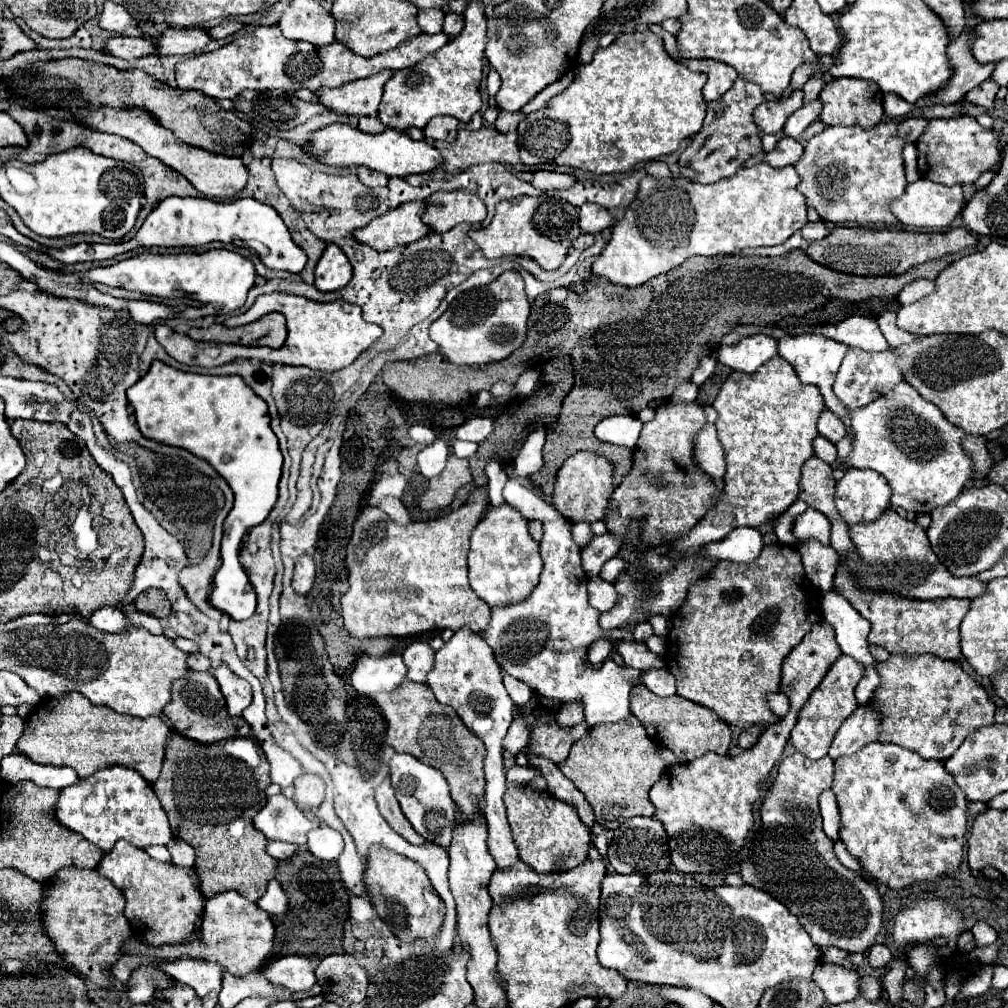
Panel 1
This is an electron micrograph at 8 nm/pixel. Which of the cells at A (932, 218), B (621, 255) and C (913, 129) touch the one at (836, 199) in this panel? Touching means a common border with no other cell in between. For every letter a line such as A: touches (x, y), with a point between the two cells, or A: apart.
A: touches (891, 203)
B: touches (798, 184)
C: touches (899, 135)

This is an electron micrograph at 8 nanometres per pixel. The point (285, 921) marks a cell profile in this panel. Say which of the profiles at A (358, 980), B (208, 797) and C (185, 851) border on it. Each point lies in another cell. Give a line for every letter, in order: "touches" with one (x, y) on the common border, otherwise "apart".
A: touches (332, 954)
B: touches (276, 868)
C: apart

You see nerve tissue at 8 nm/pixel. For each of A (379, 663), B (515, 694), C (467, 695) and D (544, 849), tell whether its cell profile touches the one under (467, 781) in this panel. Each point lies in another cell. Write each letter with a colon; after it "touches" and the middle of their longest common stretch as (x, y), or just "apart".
A: touches (398, 686)
B: apart
C: touches (469, 730)
D: apart

